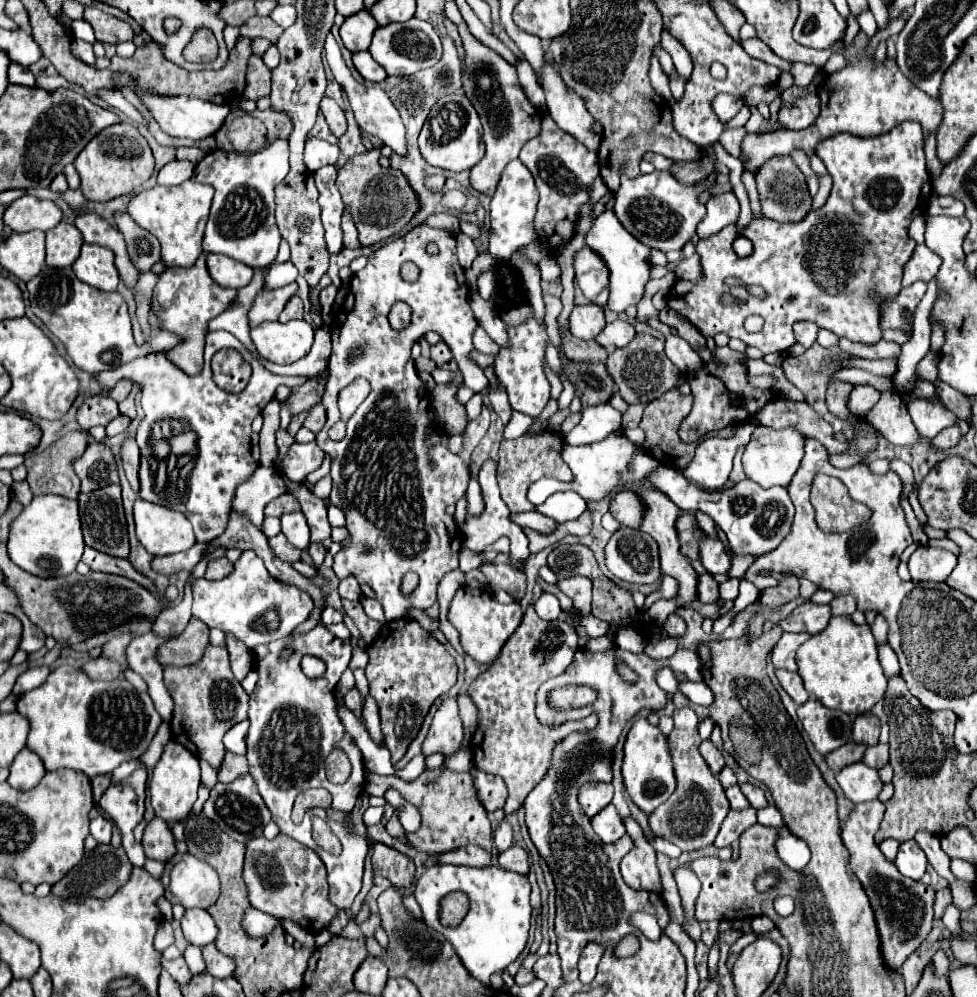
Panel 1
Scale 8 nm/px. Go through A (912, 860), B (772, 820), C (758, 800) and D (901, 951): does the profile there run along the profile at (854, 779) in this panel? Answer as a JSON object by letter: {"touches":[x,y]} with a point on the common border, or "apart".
{"A":"apart","B":"apart","C":"apart","D":{"touches":[866,801]}}

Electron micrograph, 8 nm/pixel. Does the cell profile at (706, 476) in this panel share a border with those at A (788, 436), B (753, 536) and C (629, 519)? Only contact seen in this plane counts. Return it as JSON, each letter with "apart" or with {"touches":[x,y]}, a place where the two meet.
{"A":{"touches":[752,433]},"B":{"touches":[697,484]},"C":"apart"}

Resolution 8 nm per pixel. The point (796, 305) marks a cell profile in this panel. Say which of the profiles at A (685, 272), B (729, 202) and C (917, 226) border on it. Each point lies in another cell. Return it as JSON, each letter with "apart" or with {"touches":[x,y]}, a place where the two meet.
{"A":{"touches":[700,269]},"B":{"touches":[719,230]},"C":{"touches":[909,226]}}

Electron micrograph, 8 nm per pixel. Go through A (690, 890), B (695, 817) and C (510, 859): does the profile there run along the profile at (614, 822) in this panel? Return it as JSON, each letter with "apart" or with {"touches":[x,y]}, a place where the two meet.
{"A":"apart","B":"apart","C":"apart"}

